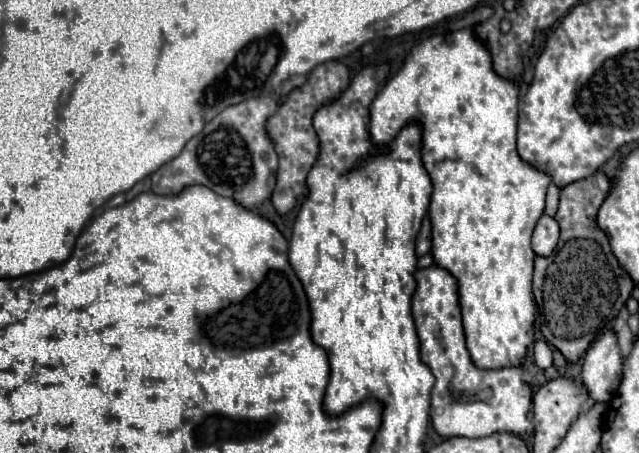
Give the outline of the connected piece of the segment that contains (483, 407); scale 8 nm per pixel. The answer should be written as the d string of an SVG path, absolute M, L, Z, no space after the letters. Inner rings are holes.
M437 265L415 271L417 291L413 293L413 319L419 335L419 355L421 361L435 375L435 387L431 391L431 425L441 437L487 437L493 433L533 433L533 423L529 419L531 411L531 389L521 381L521 367L483 371L471 363L465 347L465 333L461 325L457 281L455 277Z

